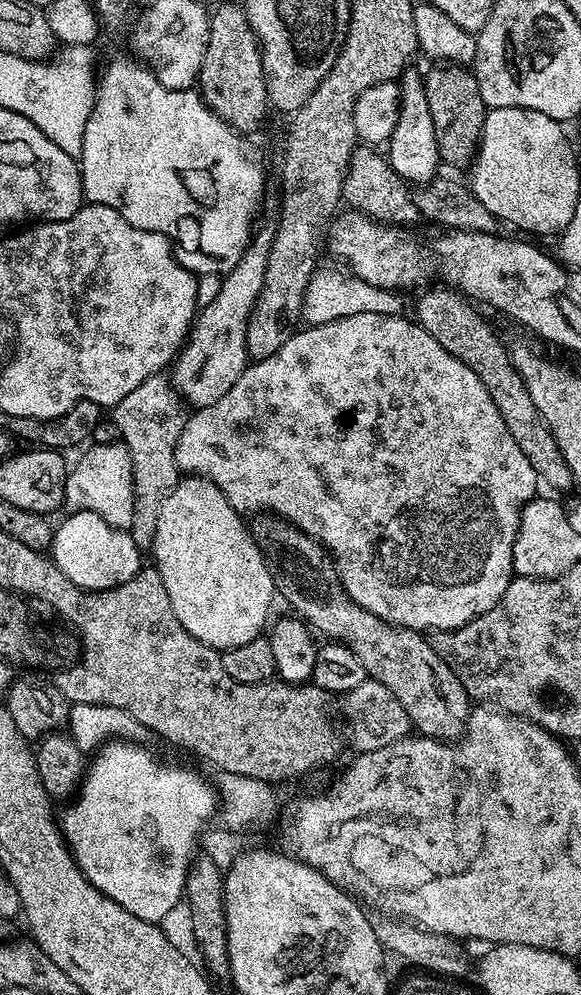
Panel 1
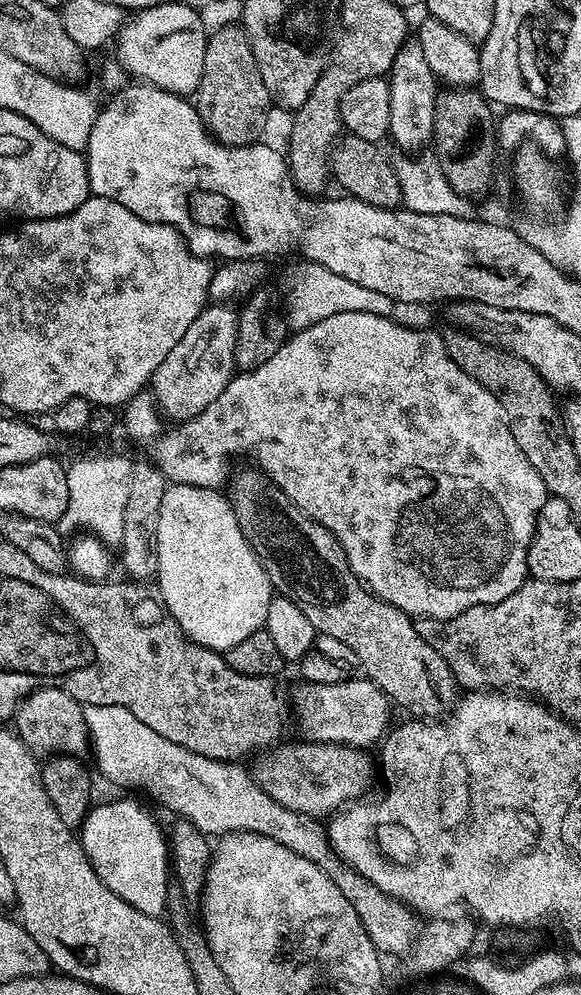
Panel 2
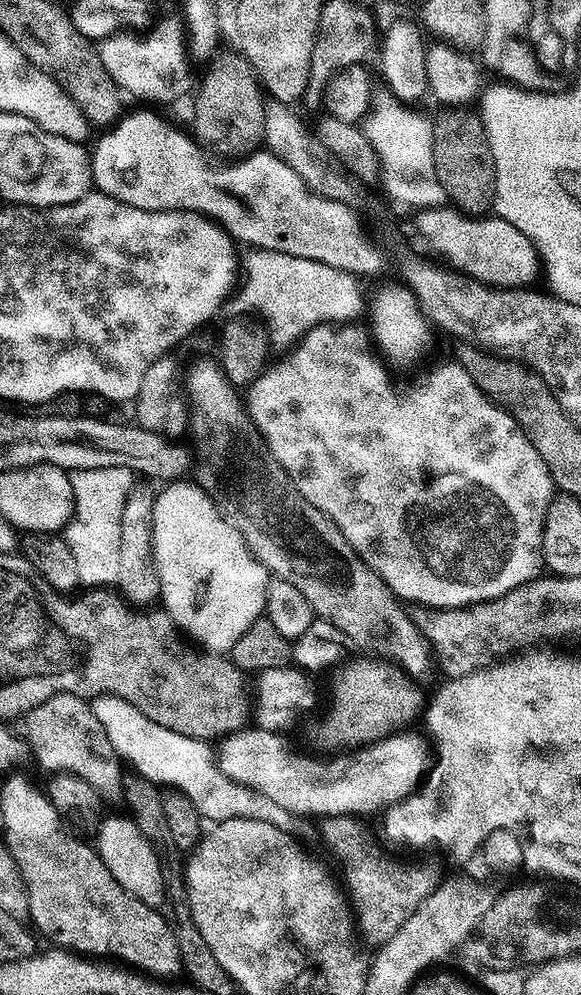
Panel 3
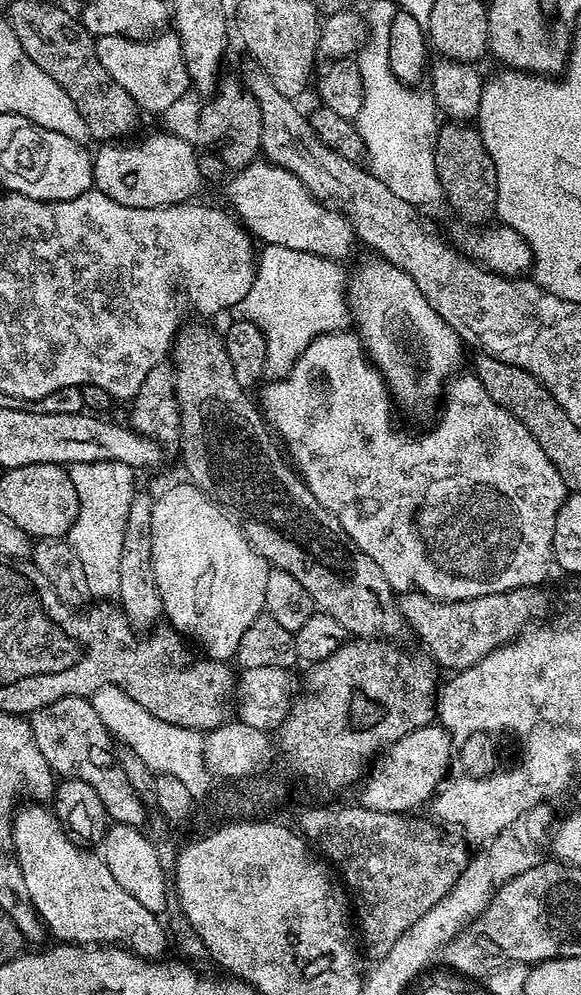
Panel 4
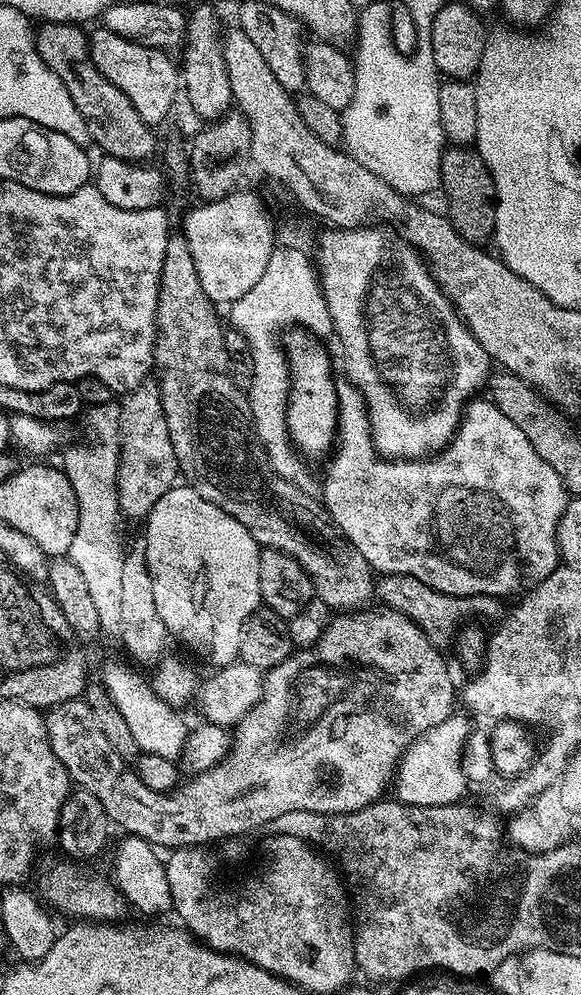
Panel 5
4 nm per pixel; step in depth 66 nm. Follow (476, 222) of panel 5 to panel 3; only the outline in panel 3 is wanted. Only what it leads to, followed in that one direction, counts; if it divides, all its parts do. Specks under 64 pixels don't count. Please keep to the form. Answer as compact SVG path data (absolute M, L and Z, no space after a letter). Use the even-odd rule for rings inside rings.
M445 107L432 125L432 157L438 182L445 197L466 216L477 218L493 207L496 194L496 171L492 165L490 146L484 123L467 107Z

